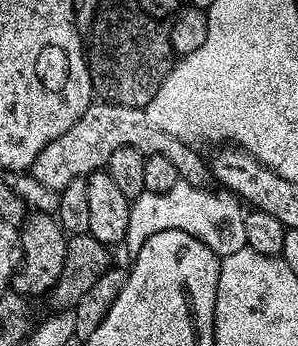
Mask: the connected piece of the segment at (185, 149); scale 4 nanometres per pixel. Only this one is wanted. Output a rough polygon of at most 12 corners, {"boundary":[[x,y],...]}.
{"boundary":[[93,102],[50,141],[30,174],[61,192],[133,147],[203,187],[195,146],[150,125],[143,109]]}

